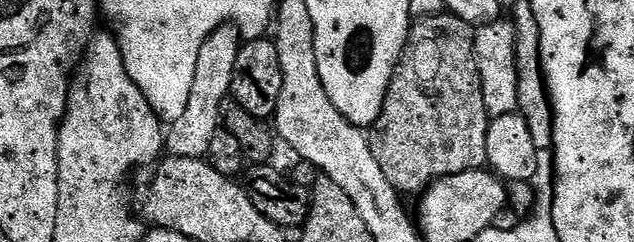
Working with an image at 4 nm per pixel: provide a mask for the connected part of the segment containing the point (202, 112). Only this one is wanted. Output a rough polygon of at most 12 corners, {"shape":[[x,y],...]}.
{"shape":[[223,24],[202,42],[167,155],[207,157],[232,91],[240,31]]}

